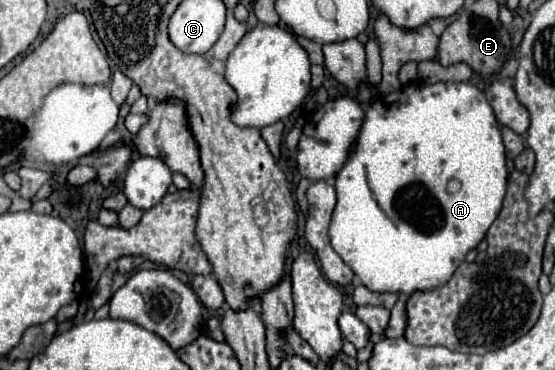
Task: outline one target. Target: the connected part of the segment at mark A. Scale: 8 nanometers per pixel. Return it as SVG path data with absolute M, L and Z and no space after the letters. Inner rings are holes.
M467 82L409 84L373 102L365 110L357 144L351 148L349 157L335 182L337 206L333 210L329 238L333 250L349 268L353 268L353 274L369 290L379 294L393 292L411 296L413 292L435 290L447 284L467 252L477 248L485 238L503 206L509 172L505 166L501 130L485 94ZM411 184L419 184L419 204L415 204L415 218L403 218L395 210L395 200L399 192ZM421 186L425 186L433 202L421 202ZM377 198L387 198L387 206L381 208L381 204L375 202Z

